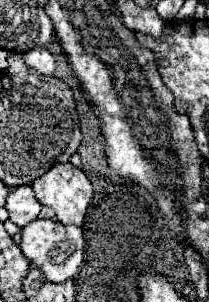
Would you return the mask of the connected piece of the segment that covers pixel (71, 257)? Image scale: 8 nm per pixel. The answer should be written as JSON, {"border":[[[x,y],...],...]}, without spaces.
{"border":[[[51,218],[33,220],[23,228],[21,236],[21,252],[45,274],[49,282],[67,282],[79,272],[85,252],[85,236],[79,226],[65,226],[59,224],[59,220]]]}

